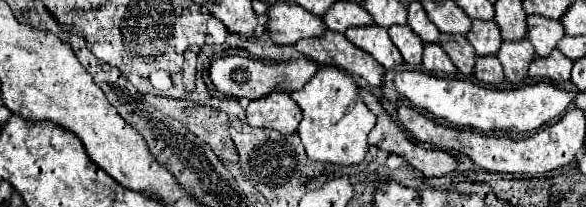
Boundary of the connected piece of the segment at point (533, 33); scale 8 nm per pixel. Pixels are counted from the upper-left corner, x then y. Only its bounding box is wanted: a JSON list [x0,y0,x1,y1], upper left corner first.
[527,16,565,56]

